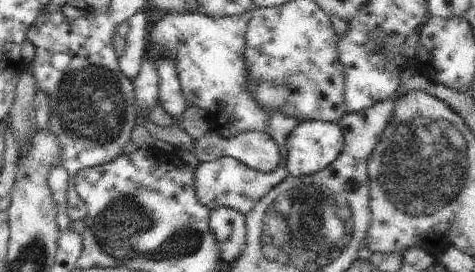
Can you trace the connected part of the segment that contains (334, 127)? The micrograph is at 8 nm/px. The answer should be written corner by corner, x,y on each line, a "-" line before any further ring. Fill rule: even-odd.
320,120
303,121
288,135
286,167
290,176
321,172
343,149
344,135
338,124

